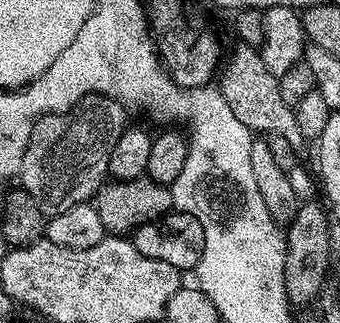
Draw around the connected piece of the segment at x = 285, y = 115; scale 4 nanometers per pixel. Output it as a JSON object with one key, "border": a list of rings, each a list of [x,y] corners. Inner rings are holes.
{"border":[[[243,43],[236,45],[234,54],[231,57],[229,54],[225,58],[220,69],[220,76],[216,81],[226,105],[232,107],[232,115],[236,115],[236,119],[240,119],[242,128],[250,130],[251,134],[273,135],[279,133],[284,135],[289,148],[300,148],[304,144],[304,138],[296,123],[296,115],[292,106],[284,103],[284,98],[280,96],[278,78],[272,75],[272,71],[268,71],[268,67],[264,67],[264,59],[257,48]]]}

